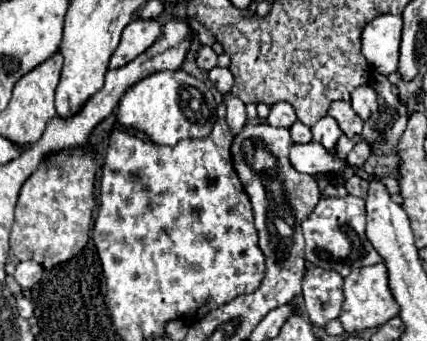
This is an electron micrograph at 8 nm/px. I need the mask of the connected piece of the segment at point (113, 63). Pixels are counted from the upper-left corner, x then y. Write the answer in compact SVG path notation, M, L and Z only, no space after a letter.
M134 20L122 30L120 44L110 58L110 68L120 68L144 54L162 36L162 24L158 20Z

